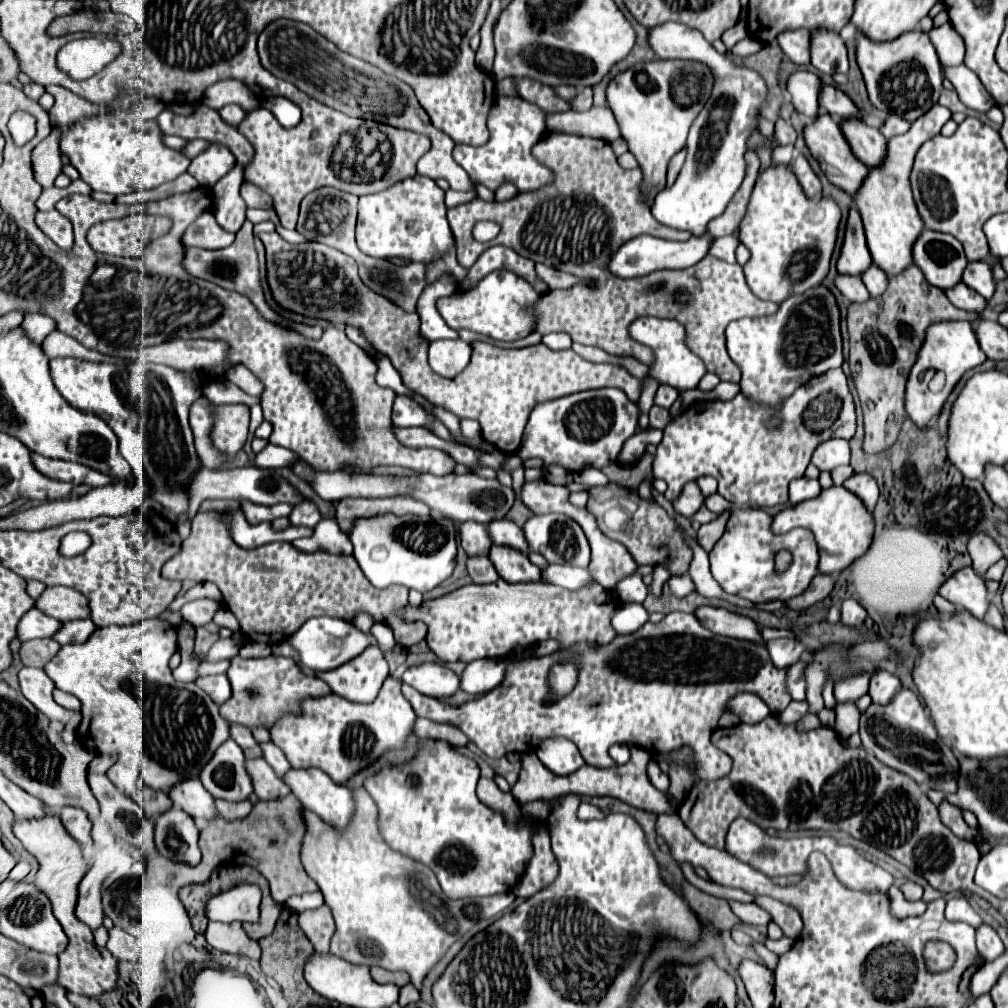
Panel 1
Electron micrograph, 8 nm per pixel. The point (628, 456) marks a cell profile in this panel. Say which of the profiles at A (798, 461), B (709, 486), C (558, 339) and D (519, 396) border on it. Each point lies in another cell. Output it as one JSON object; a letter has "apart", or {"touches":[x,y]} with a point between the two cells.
{"A":{"touches":[662,438]},"B":"apart","C":"apart","D":"apart"}

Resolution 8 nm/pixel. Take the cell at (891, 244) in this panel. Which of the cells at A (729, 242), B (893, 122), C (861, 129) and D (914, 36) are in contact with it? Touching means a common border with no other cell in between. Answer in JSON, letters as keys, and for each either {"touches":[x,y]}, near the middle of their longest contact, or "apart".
{"A":"apart","B":{"touches":[901,133]},"C":{"touches":[887,159]},"D":{"touches":[930,108]}}

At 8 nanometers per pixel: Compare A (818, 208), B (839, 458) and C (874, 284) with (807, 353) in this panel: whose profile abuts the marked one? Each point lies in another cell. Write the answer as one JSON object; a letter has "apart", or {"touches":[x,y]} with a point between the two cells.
{"A":{"touches":[799,292]},"B":"apart","C":"apart"}

